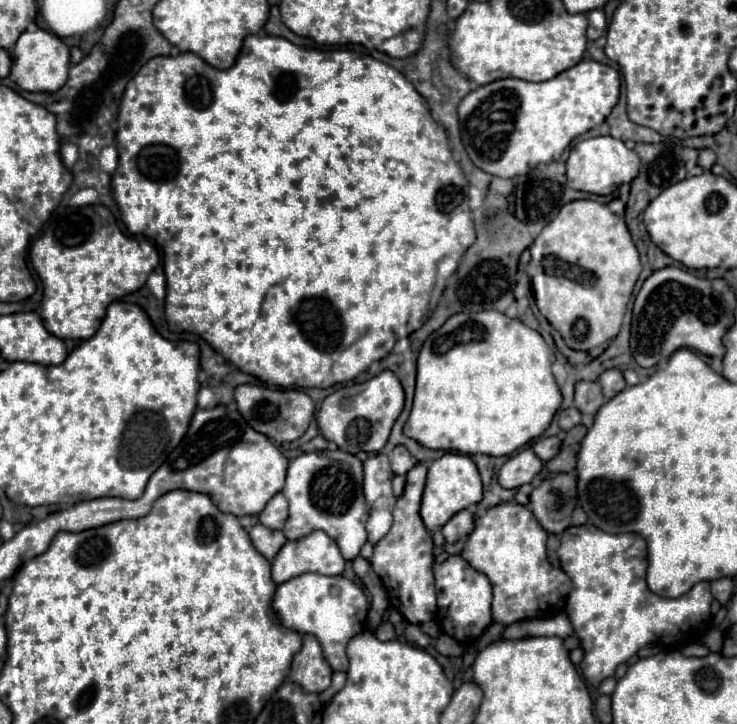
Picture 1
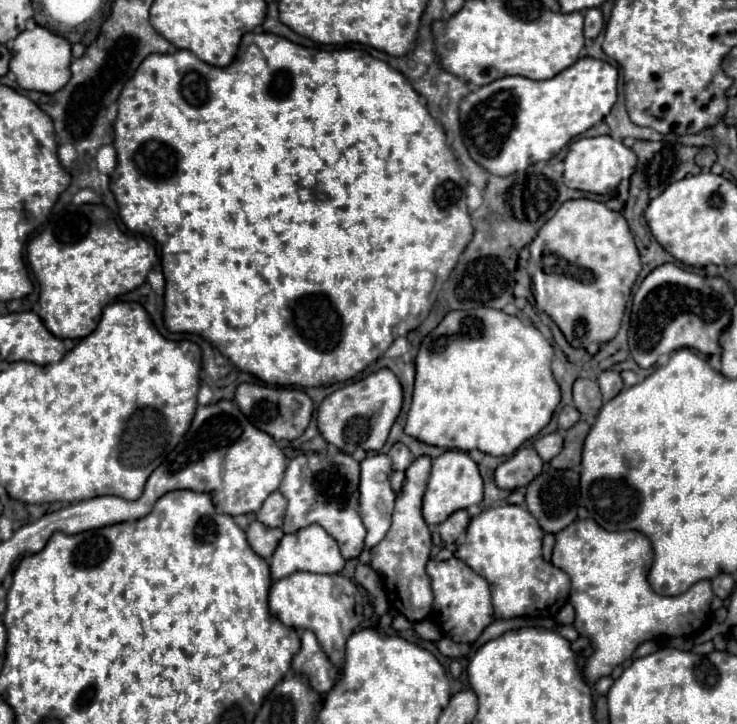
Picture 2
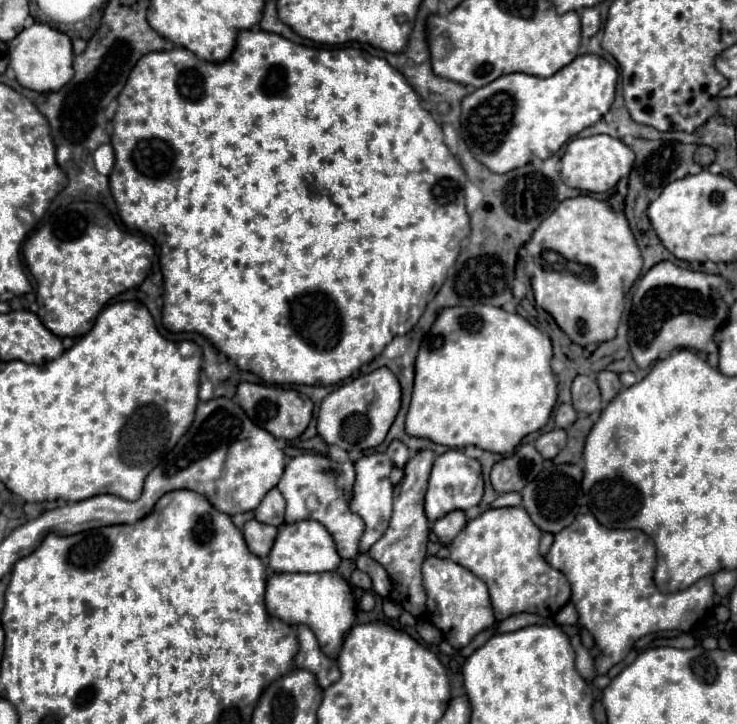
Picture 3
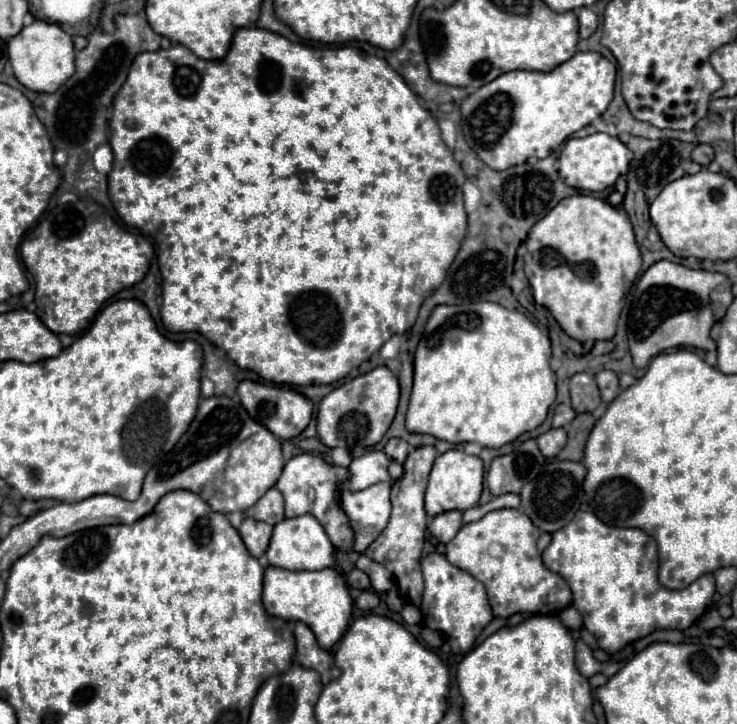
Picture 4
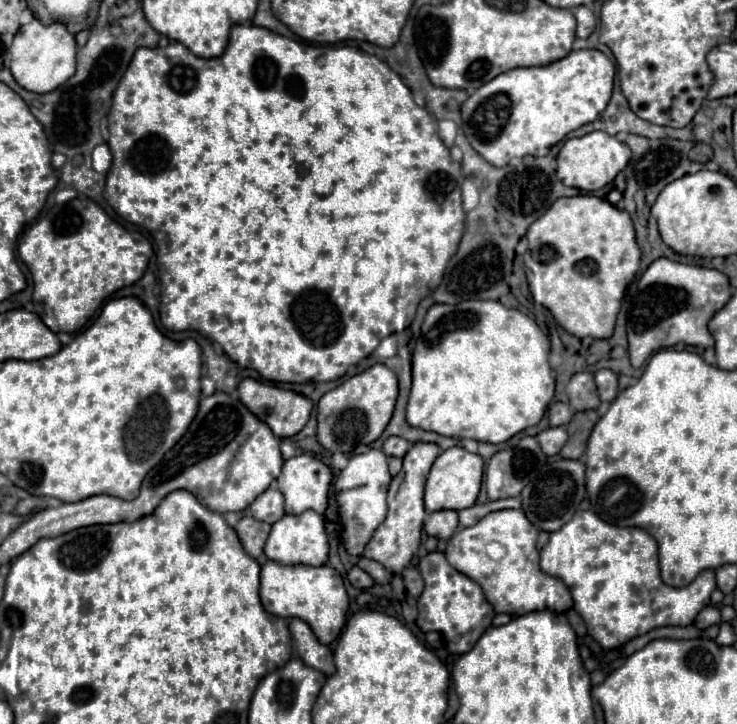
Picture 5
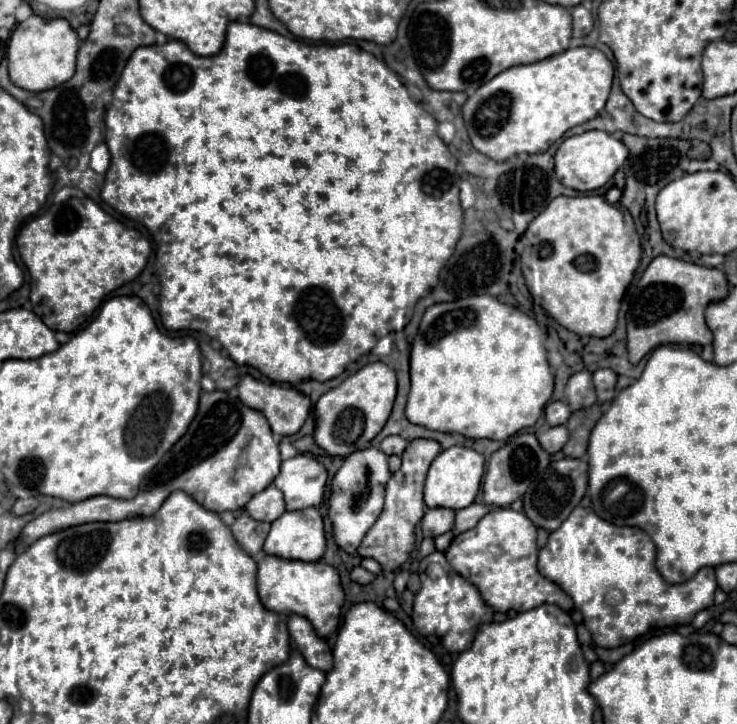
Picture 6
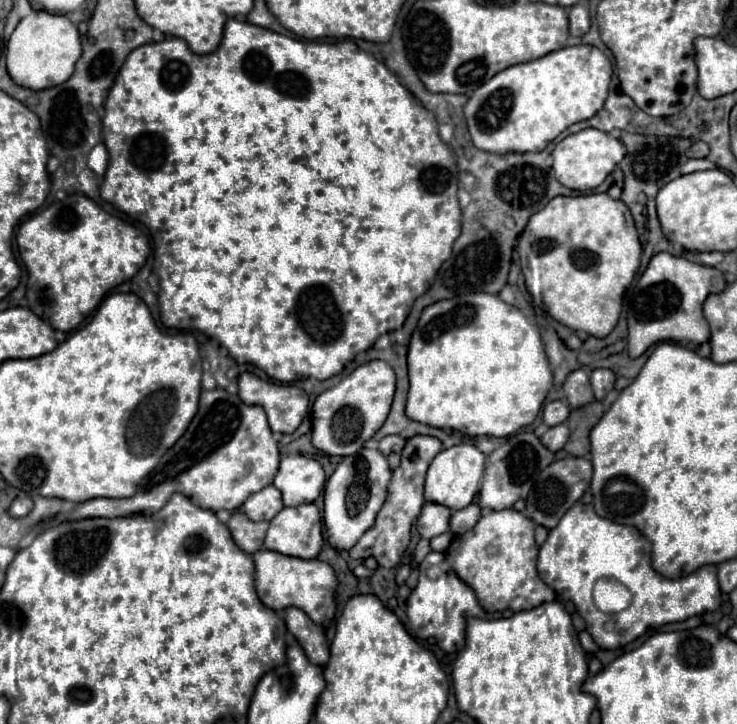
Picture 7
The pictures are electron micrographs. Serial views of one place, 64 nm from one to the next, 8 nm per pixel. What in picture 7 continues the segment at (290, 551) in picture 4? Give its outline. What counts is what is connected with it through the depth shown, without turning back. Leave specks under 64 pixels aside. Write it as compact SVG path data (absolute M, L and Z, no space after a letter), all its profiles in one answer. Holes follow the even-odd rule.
M302 504L278 512L274 520L270 520L264 540L266 550L304 560L316 558L322 544L322 518L316 504Z

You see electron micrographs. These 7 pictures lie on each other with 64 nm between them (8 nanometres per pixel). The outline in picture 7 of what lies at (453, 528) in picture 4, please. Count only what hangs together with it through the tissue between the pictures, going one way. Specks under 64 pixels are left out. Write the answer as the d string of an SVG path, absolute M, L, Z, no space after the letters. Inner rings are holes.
M424 504L422 514L418 518L418 532L422 538L434 538L450 530L452 510L442 504Z

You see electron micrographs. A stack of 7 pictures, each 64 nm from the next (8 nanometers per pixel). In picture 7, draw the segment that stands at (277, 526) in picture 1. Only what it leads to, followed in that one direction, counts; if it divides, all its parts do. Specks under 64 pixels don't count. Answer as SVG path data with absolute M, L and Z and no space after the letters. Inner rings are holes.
M270 484L266 488L262 488L260 492L252 494L244 504L242 504L242 512L258 522L258 520L272 520L280 510L284 508L282 504L282 494Z

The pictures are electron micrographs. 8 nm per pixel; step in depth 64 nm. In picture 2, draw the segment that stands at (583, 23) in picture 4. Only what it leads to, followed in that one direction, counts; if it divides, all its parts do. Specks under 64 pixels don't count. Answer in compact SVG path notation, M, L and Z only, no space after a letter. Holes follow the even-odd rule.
M590 8L584 12L584 36L596 38L604 30L604 16L598 8Z

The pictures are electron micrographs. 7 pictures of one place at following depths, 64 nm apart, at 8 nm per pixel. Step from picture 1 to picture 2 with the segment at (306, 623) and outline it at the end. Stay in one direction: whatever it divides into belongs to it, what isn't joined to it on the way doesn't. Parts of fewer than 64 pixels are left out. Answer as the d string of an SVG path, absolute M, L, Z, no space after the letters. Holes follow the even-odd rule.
M296 572L288 578L276 580L270 588L270 612L282 624L296 630L312 630L336 668L344 668L344 644L348 636L358 630L364 620L364 598L358 586L342 574L312 574Z

